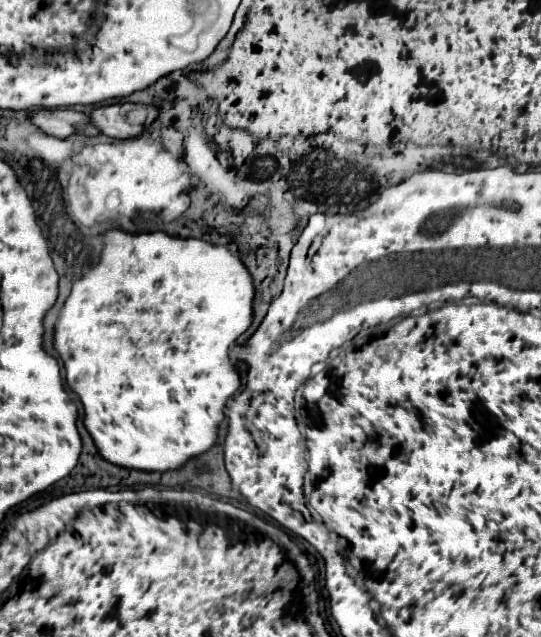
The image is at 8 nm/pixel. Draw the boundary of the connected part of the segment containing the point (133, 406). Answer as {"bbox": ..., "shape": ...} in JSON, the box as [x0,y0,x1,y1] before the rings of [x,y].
{"bbox":[54,229,256,473],"shape":[[[108,229],[104,233],[104,249],[100,257],[96,259],[96,263],[92,263],[82,271],[80,279],[74,279],[70,295],[64,301],[62,311],[54,325],[54,349],[58,351],[66,367],[66,383],[80,397],[84,405],[84,427],[94,439],[94,445],[104,461],[126,469],[166,473],[166,471],[180,469],[182,465],[188,463],[188,459],[194,459],[204,451],[212,449],[212,445],[218,441],[218,427],[224,421],[226,401],[240,389],[240,371],[228,353],[230,347],[238,341],[238,337],[252,325],[254,295],[256,295],[256,287],[252,275],[248,273],[242,259],[230,253],[228,247],[224,245],[214,245],[202,239],[168,235],[164,231],[132,235],[122,229]]]}

